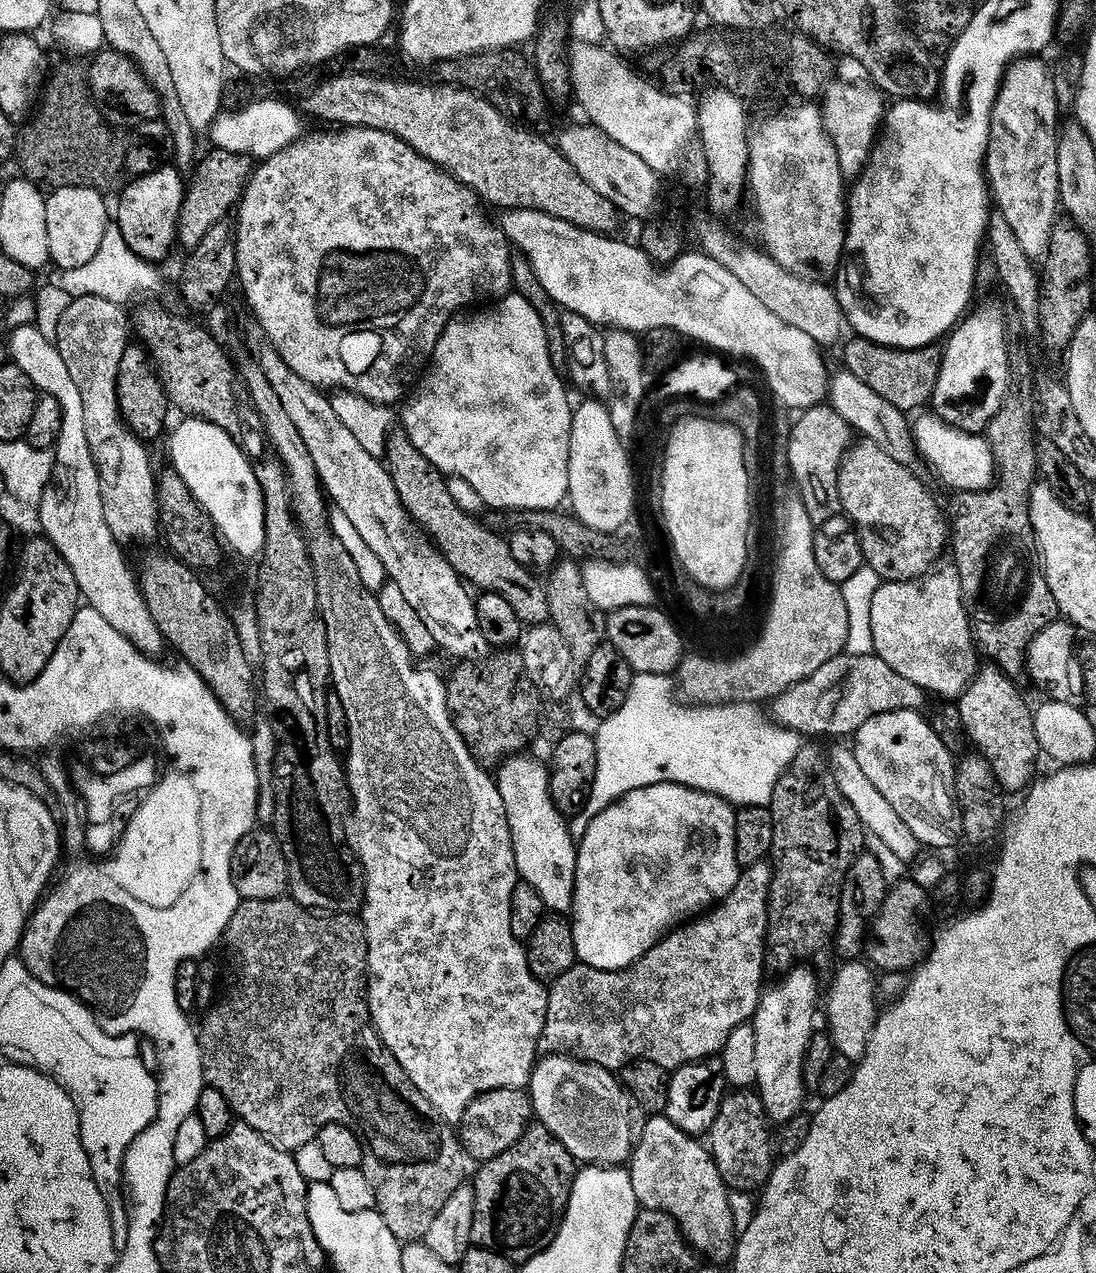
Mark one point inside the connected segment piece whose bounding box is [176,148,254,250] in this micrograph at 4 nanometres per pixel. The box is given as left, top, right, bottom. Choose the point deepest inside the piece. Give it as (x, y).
(221, 175)

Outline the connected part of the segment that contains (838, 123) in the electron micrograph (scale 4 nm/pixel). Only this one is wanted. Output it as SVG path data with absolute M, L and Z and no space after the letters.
M833 79L824 86L822 99L818 104L820 117L824 120L824 129L828 131L834 150L838 154L838 166L844 171L845 177L855 178L864 171L864 168L868 165L868 159L872 157L872 145L877 143L878 133L882 128L882 121L886 111L886 103L884 104L884 102L886 100L872 86L863 88L860 84L843 84L842 81L835 80Z

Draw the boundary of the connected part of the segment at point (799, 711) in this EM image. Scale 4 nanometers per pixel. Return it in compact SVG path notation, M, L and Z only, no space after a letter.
M843 652L832 656L813 674L784 688L771 699L768 710L781 727L788 727L802 736L814 732L850 736L871 717L890 710L921 709L924 699L924 689L903 678L875 653L856 655Z

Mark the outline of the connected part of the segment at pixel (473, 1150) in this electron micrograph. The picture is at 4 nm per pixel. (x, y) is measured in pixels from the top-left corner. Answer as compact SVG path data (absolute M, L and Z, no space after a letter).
M523 1088L486 1090L475 1096L466 1106L458 1125L460 1144L469 1157L483 1162L510 1150L522 1138L529 1124L533 1123L532 1097Z

